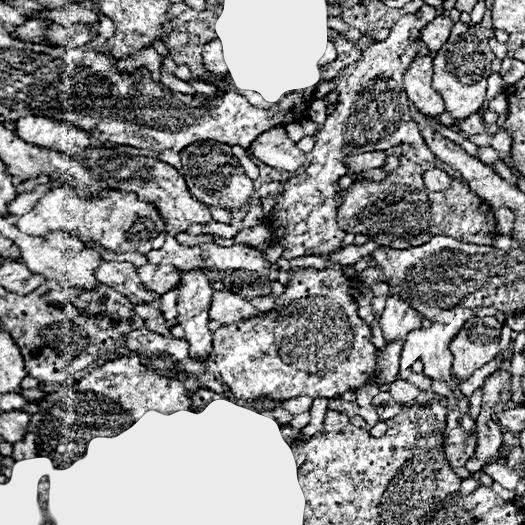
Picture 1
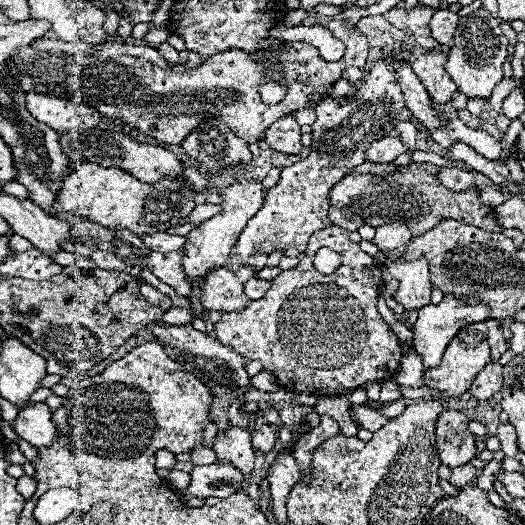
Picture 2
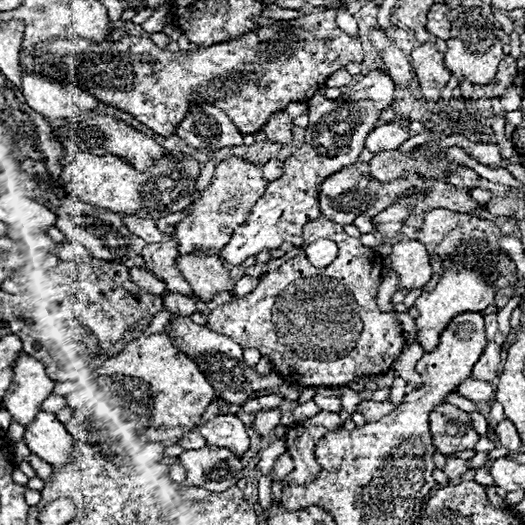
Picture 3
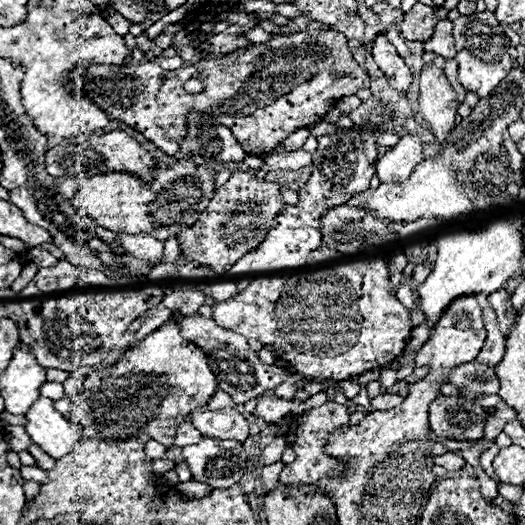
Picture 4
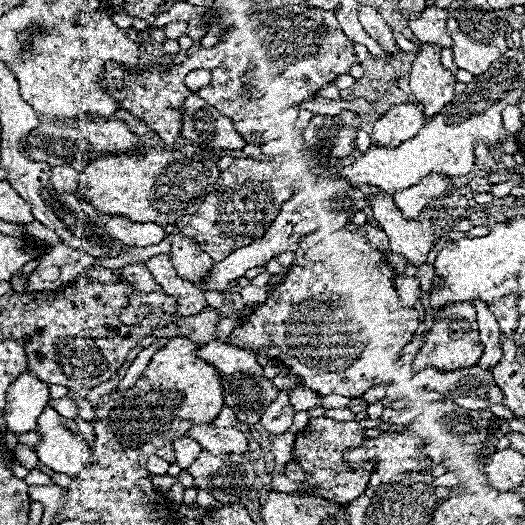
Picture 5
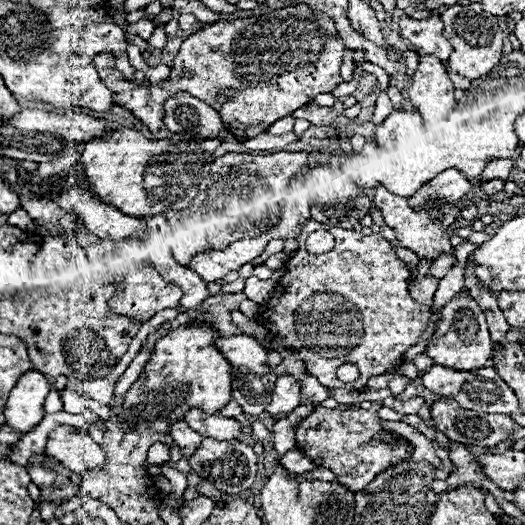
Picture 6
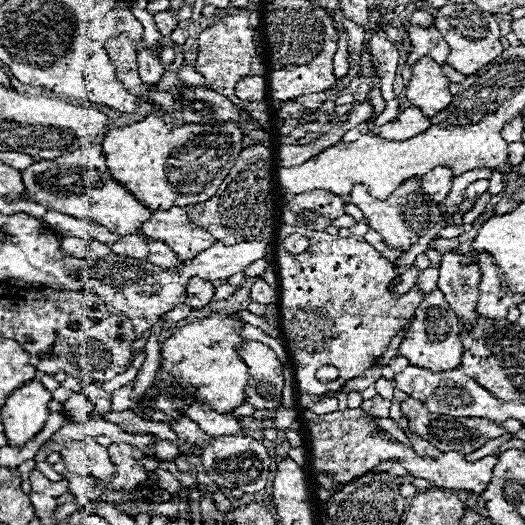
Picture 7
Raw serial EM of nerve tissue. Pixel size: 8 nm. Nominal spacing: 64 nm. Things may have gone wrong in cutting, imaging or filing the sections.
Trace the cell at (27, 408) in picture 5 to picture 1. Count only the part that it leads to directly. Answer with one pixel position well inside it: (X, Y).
(0, 359)

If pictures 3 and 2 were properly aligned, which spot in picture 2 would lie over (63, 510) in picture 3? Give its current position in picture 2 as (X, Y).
(59, 502)

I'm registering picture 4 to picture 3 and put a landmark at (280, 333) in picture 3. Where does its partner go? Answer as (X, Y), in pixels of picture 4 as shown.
(282, 329)

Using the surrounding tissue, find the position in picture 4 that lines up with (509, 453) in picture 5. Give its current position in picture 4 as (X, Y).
(511, 445)

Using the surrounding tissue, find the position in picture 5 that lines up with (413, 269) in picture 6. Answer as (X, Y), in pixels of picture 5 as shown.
(402, 265)

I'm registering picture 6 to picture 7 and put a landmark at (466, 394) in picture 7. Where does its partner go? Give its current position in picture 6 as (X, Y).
(493, 390)

